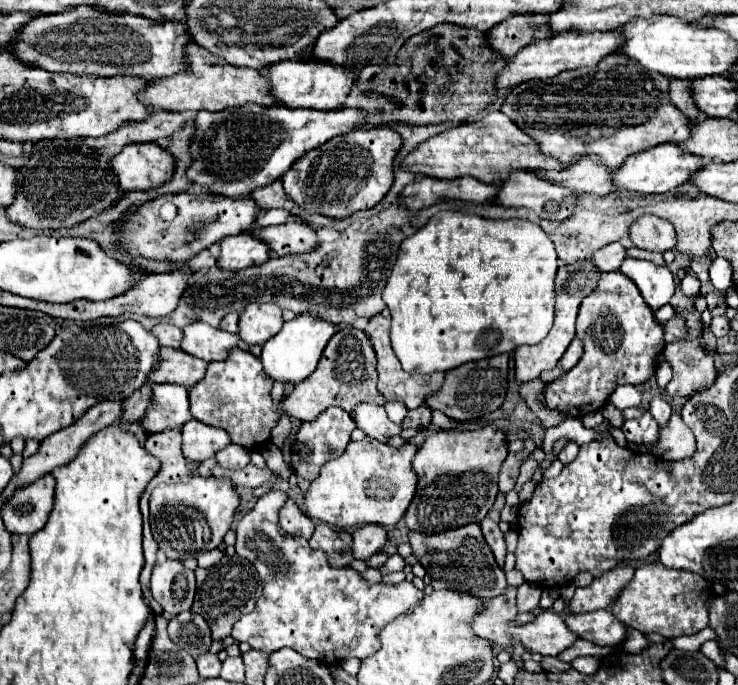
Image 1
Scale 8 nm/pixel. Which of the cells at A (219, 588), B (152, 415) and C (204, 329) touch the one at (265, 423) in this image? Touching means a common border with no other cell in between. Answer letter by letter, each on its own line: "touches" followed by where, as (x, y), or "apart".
A: apart
B: touches (189, 403)
C: touches (228, 356)

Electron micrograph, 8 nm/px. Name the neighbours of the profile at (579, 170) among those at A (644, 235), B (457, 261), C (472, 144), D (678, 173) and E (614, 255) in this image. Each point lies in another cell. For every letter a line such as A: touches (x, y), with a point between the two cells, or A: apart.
A: apart
B: apart
C: touches (549, 169)
D: touches (611, 180)
E: apart

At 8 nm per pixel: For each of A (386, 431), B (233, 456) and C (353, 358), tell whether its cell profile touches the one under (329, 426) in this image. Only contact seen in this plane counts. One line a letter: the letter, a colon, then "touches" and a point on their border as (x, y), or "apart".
A: touches (354, 421)
B: apart
C: touches (325, 410)

